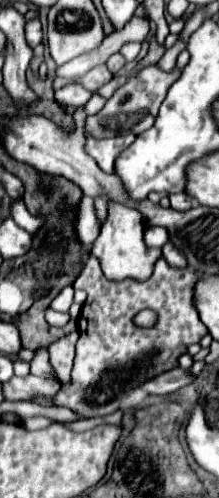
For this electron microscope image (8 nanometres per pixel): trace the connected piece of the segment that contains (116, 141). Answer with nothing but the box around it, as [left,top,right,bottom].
[86,133,134,173]

